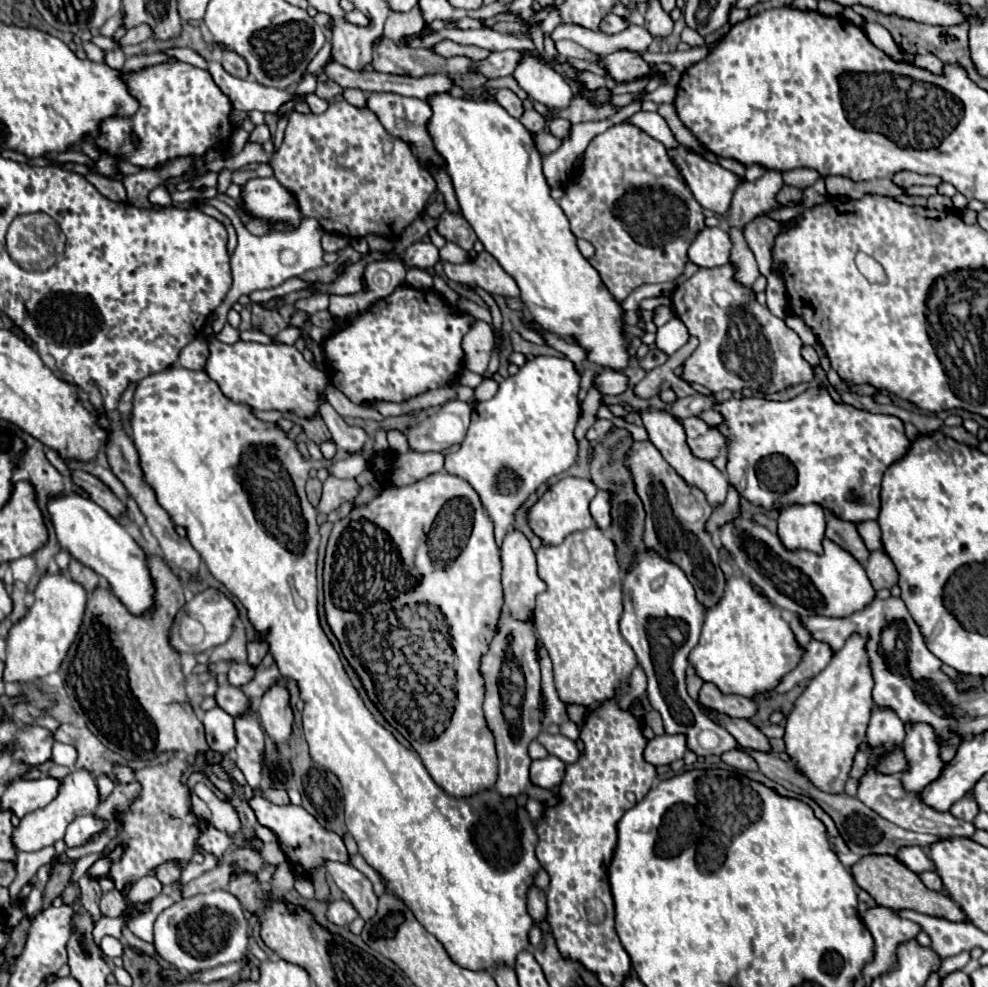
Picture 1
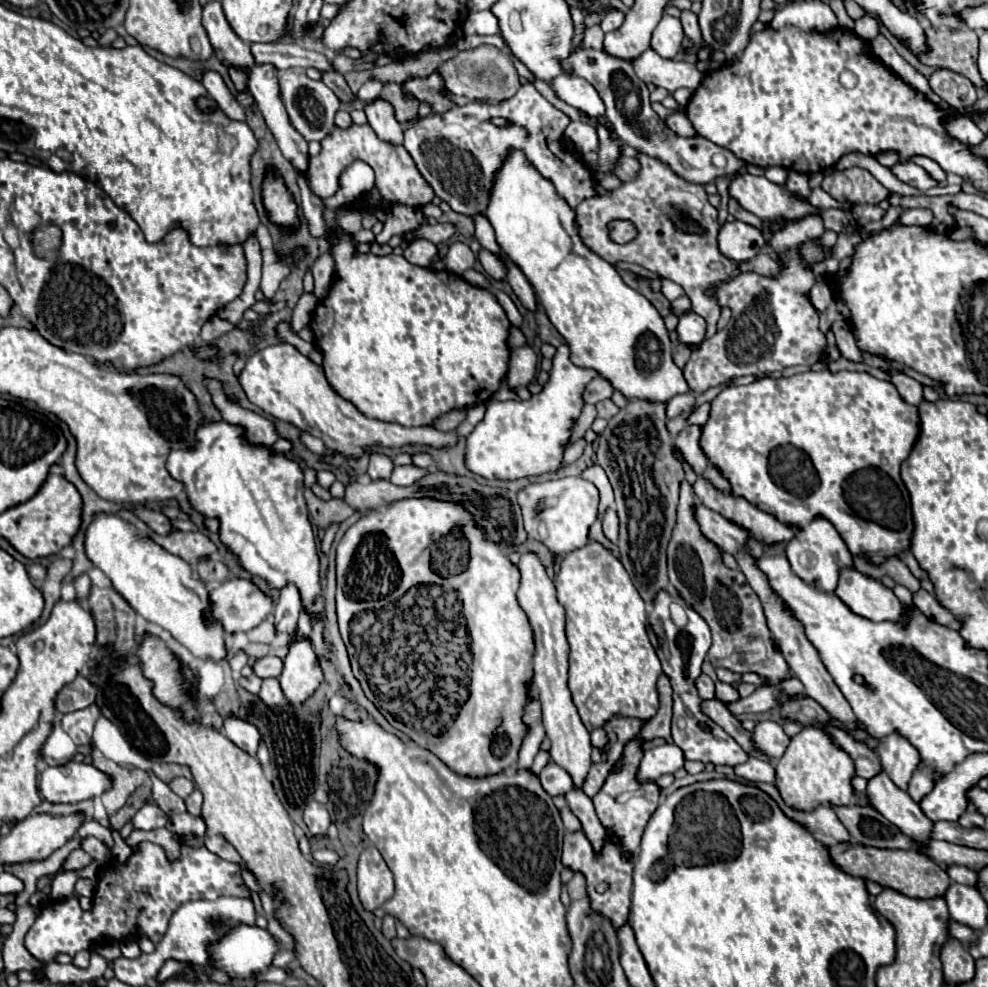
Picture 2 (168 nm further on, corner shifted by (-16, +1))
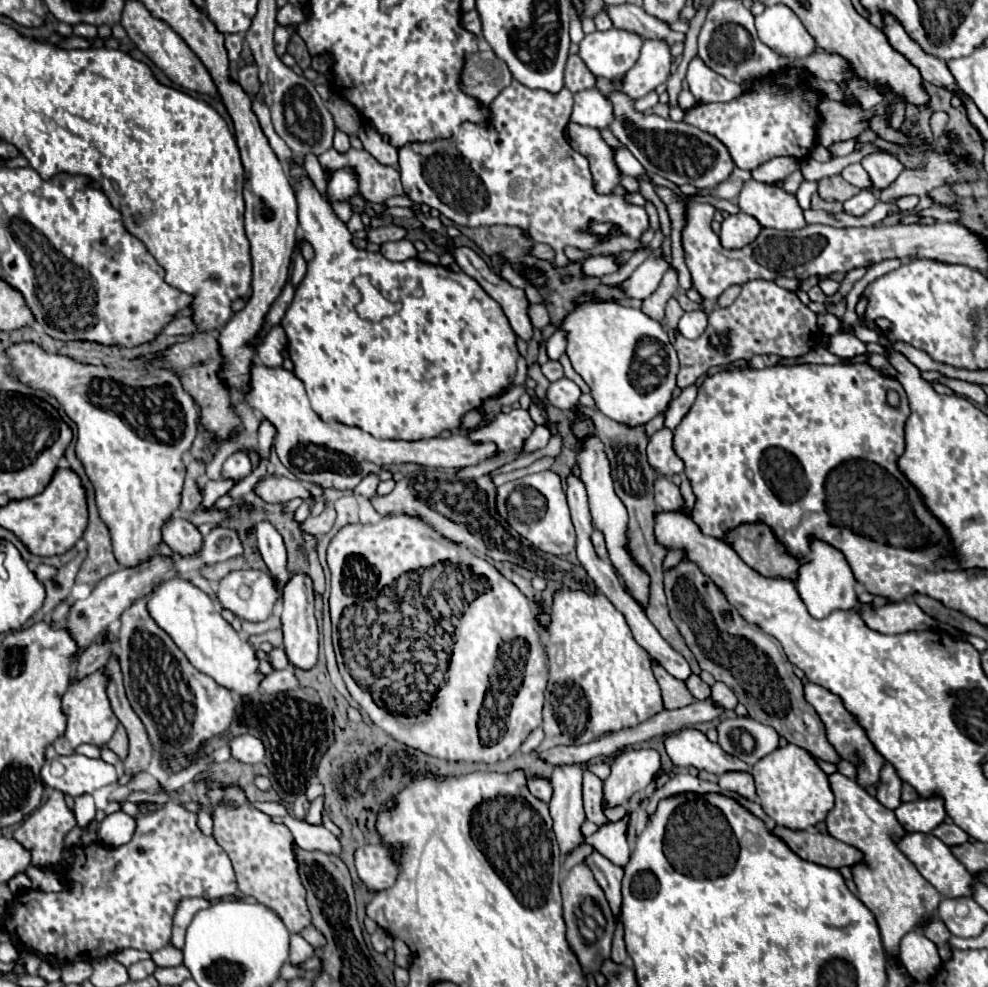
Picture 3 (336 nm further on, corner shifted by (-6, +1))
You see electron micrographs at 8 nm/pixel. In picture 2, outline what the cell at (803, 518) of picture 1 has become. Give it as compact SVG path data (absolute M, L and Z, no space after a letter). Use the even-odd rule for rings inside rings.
M816 516L806 528L798 530L796 536L786 544L786 558L792 566L792 572L800 576L804 582L824 590L834 592L838 582L838 570L842 566L852 566L852 554L846 546L846 542L840 538L838 530L828 522L826 518Z

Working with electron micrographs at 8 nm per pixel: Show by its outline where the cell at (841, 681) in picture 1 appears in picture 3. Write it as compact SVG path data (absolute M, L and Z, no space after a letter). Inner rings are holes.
M788 744L784 748L776 748L772 754L754 764L750 774L754 778L762 810L776 824L786 826L790 830L814 828L818 822L824 822L826 814L834 806L834 794L830 790L828 776L818 768L814 758L798 746Z

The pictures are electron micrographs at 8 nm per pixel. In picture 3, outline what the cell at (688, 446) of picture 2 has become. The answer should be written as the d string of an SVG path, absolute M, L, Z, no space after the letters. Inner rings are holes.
M662 428L654 436L650 436L650 442L646 446L646 456L650 466L654 466L654 470L658 470L662 478L682 474L684 470L684 462L672 450L672 430L668 428Z

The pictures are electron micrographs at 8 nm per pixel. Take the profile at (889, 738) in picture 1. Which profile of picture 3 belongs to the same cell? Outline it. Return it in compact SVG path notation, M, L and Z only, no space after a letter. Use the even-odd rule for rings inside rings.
M884 764L882 772L880 772L880 786L878 786L878 802L882 802L882 806L886 806L888 810L896 810L902 800L900 800L900 786L902 786L902 780L898 778L894 766L890 764Z

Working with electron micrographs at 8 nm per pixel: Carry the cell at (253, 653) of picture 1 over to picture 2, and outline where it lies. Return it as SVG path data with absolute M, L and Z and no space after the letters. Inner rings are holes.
M288 584L286 588L280 590L280 600L278 600L276 608L274 608L276 634L286 634L288 636L288 644L294 640L296 622L298 622L300 612L302 612L302 604L300 604L298 588Z

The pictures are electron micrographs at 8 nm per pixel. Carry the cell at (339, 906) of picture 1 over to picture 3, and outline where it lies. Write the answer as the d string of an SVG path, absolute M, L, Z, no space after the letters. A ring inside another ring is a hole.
M364 846L356 850L356 870L370 890L386 890L398 878L398 864L392 858L394 846Z

